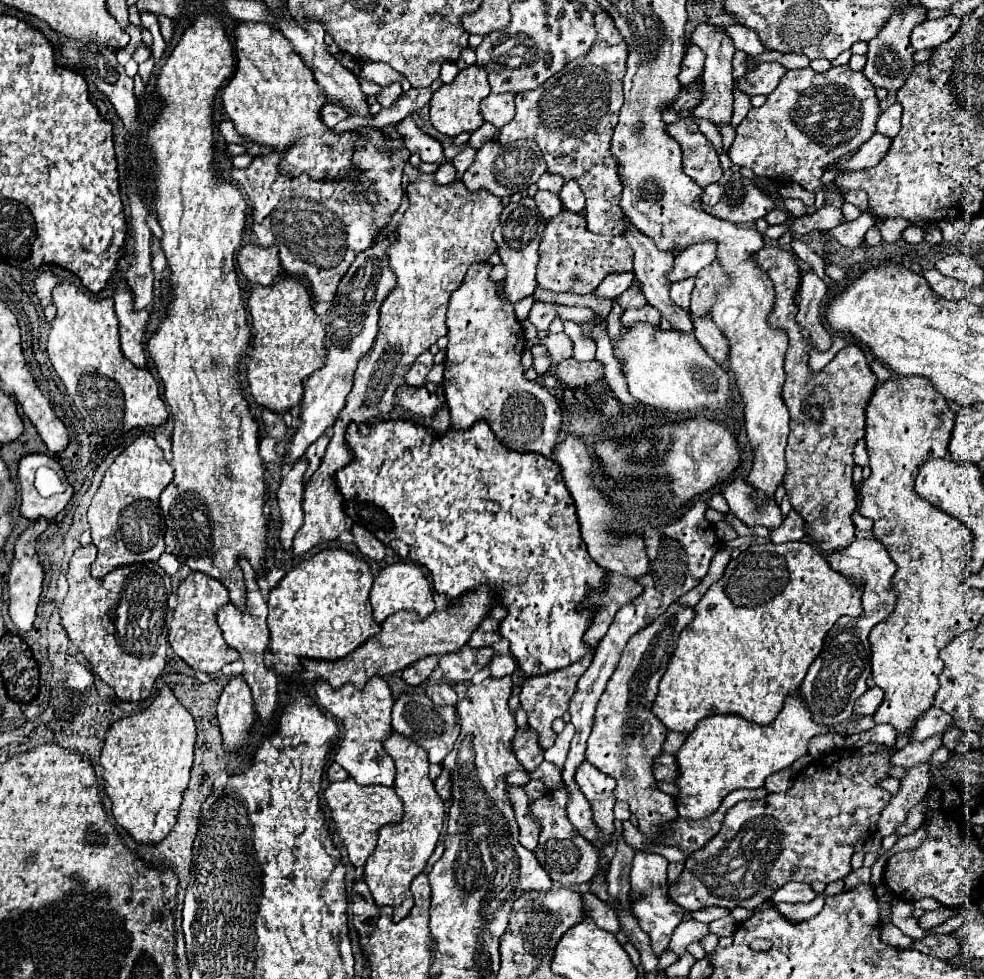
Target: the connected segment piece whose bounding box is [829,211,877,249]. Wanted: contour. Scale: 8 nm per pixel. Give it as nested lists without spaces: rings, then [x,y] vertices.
[[[865,211],[865,213],[861,213],[855,221],[851,221],[851,223],[845,221],[843,225],[831,229],[829,233],[831,233],[841,245],[845,245],[845,247],[849,247],[849,249],[855,249],[855,247],[859,247],[859,245],[863,243],[867,229],[871,229],[875,223],[877,223],[877,217],[875,217],[871,211]]]

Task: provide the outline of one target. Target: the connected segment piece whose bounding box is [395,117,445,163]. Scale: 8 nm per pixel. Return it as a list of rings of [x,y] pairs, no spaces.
[[[405,117],[403,121],[399,121],[395,125],[395,129],[403,137],[403,143],[407,145],[407,149],[411,149],[411,153],[417,153],[421,157],[421,161],[425,161],[425,163],[445,163],[441,143],[437,139],[425,135],[415,125],[413,117]]]

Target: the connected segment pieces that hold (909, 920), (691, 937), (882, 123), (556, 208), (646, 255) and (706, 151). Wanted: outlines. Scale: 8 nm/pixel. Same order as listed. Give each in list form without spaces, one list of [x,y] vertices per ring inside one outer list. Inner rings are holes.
[[[895,901],[891,903],[891,923],[895,927],[899,927],[905,935],[913,937],[913,939],[921,939],[927,933],[917,925],[917,919],[911,917],[911,903],[909,901]]]
[[[691,919],[683,921],[683,923],[675,929],[675,933],[673,933],[673,937],[671,937],[671,949],[673,949],[673,953],[683,955],[683,953],[685,953],[685,947],[687,947],[689,943],[703,939],[707,933],[709,933],[709,925],[697,923],[697,921],[691,921]]]
[[[895,103],[885,113],[879,115],[877,133],[883,133],[887,137],[895,137],[899,133],[899,129],[901,129],[901,105]]]
[[[537,191],[535,195],[535,203],[539,207],[539,211],[543,213],[543,217],[549,221],[553,217],[557,217],[563,211],[563,205],[559,201],[559,197],[551,191]]]
[[[631,227],[629,231],[625,231],[623,237],[629,241],[629,245],[631,245],[633,253],[635,253],[635,267],[633,267],[633,273],[635,273],[635,279],[639,281],[639,285],[641,285],[641,293],[645,295],[647,303],[653,305],[653,307],[657,307],[657,309],[661,311],[661,315],[665,315],[677,331],[691,333],[691,329],[693,329],[691,315],[689,315],[687,311],[679,309],[679,307],[671,301],[671,297],[669,297],[669,285],[671,285],[671,283],[667,283],[665,273],[667,273],[667,271],[671,269],[671,265],[673,265],[673,259],[675,259],[673,253],[659,253],[659,249],[655,249],[655,243],[653,243],[651,239],[643,237],[643,233],[639,233],[635,227]]]
[[[681,119],[665,125],[665,129],[667,135],[681,145],[685,175],[689,175],[701,189],[721,179],[723,171],[719,165],[719,155],[695,123],[691,125],[689,119]]]

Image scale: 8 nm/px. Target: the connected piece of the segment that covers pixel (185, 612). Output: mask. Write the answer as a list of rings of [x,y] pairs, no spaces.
[[[193,571],[177,587],[175,595],[177,595],[177,607],[173,609],[173,617],[169,623],[169,643],[173,651],[195,671],[209,673],[209,675],[215,675],[221,671],[223,665],[237,661],[239,653],[225,643],[221,629],[217,625],[217,617],[215,617],[215,611],[221,605],[229,603],[229,593],[225,585],[209,575]]]

